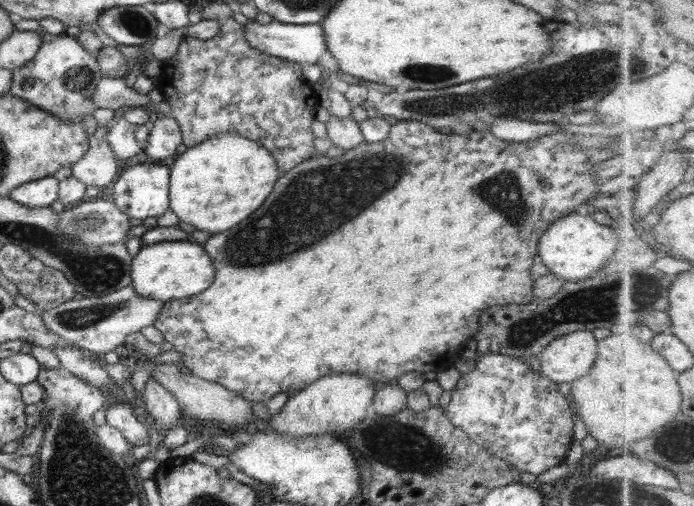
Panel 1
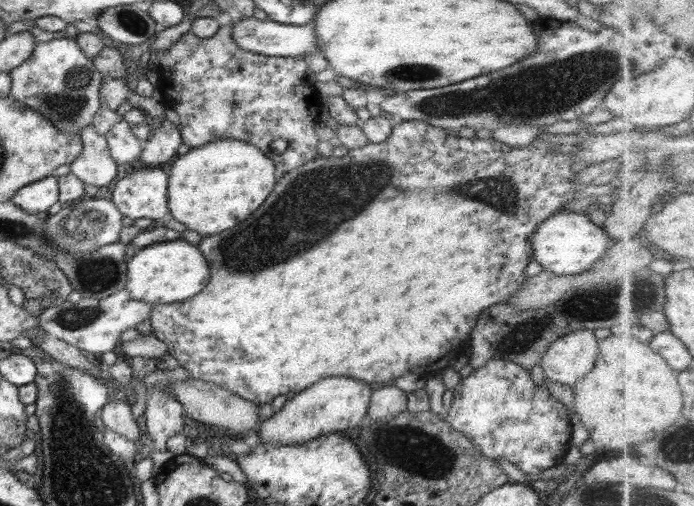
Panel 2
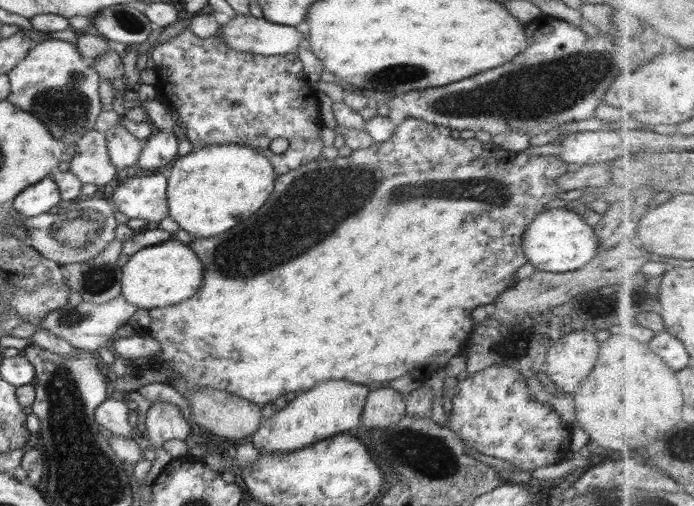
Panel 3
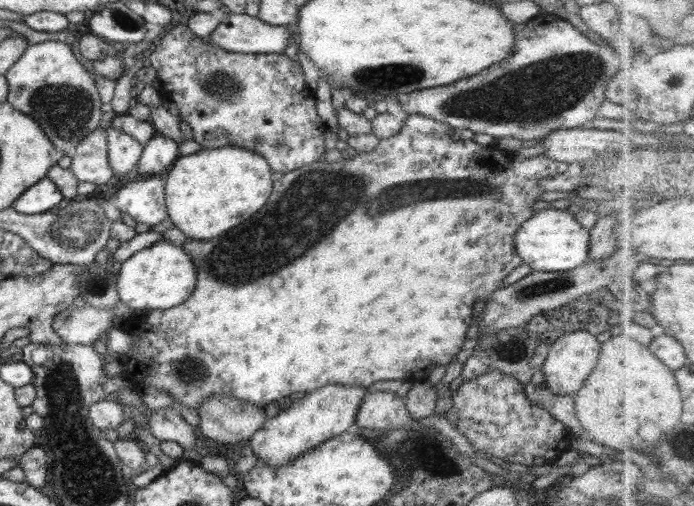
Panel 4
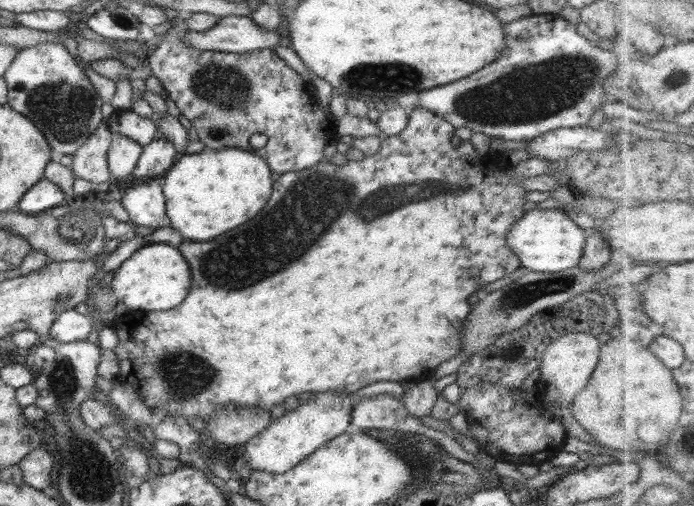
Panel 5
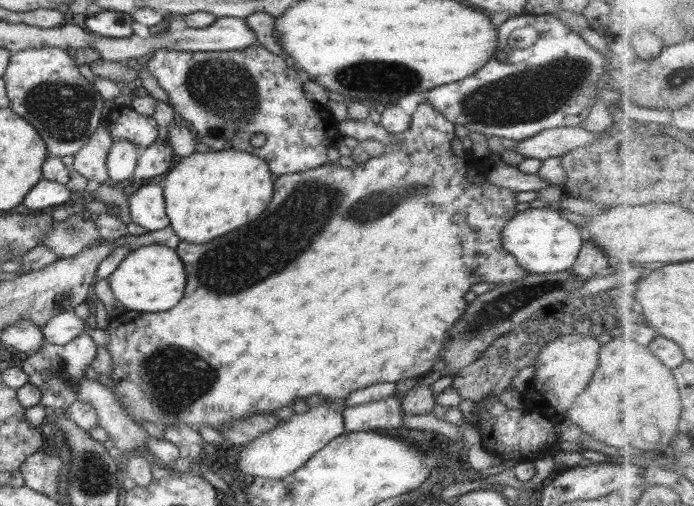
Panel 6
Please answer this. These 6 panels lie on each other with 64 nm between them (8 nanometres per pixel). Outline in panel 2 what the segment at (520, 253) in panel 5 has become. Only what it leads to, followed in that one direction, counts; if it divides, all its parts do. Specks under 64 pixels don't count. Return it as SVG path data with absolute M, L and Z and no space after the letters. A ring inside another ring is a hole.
M564 209L538 223L534 232L531 236L533 260L558 276L572 276L590 270L614 244L601 224L594 224L589 216Z

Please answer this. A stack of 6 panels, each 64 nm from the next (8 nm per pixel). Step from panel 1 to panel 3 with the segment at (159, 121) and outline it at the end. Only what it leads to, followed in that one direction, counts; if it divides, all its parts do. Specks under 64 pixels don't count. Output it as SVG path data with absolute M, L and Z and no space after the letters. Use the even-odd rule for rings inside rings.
M155 130L142 149L138 159L138 166L151 173L162 172L166 164L176 159L178 154L178 140L173 132Z

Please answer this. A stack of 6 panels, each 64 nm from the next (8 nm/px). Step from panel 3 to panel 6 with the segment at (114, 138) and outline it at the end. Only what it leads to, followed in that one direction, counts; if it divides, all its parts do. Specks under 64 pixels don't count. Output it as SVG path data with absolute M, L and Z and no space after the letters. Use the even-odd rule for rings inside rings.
M127 140L113 141L106 159L109 181L113 184L133 177L138 157L141 154L142 148Z

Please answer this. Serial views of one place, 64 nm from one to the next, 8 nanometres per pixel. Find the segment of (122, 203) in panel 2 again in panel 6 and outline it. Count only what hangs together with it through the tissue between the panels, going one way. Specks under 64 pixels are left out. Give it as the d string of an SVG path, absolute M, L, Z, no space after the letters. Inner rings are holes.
M158 182L141 185L129 196L129 213L132 222L143 226L147 232L162 230L170 224L165 211L163 188Z

